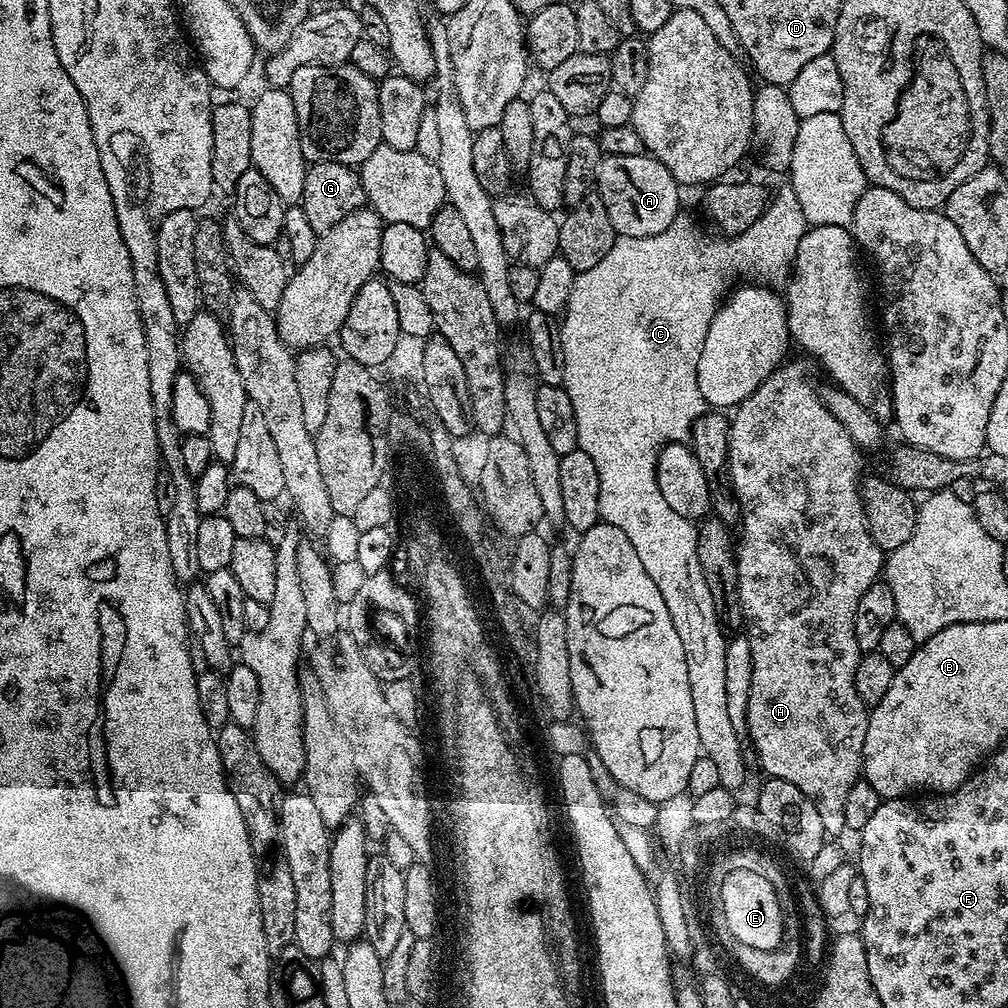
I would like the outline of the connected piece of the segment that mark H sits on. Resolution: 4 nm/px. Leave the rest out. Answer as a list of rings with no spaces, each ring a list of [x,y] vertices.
[[[789,359],[774,369],[766,379],[746,398],[737,404],[730,416],[728,426],[728,473],[732,479],[732,491],[740,504],[740,523],[738,525],[738,543],[736,545],[736,565],[738,566],[738,591],[740,593],[740,615],[743,627],[750,642],[750,650],[754,654],[754,682],[750,682],[750,702],[748,703],[748,734],[752,740],[752,748],[764,767],[765,777],[777,776],[786,778],[786,782],[794,782],[814,806],[818,806],[818,815],[822,818],[822,826],[829,837],[836,838],[839,832],[845,831],[846,793],[856,780],[861,779],[864,767],[864,743],[868,729],[869,709],[864,707],[862,698],[858,698],[858,690],[854,690],[854,670],[858,670],[858,662],[862,655],[858,646],[858,638],[854,638],[854,614],[858,610],[858,601],[862,594],[870,590],[870,586],[881,579],[882,569],[886,563],[886,553],[874,542],[868,529],[868,519],[864,517],[864,500],[860,496],[859,483],[860,456],[862,449],[850,438],[846,426],[830,414],[824,405],[824,397],[812,385],[812,376],[808,368],[800,360]]]

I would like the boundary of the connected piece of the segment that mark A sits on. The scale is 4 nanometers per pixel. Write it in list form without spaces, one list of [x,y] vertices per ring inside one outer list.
[[[604,156],[596,171],[595,195],[600,197],[617,237],[646,238],[662,234],[681,215],[681,185],[653,156]]]

